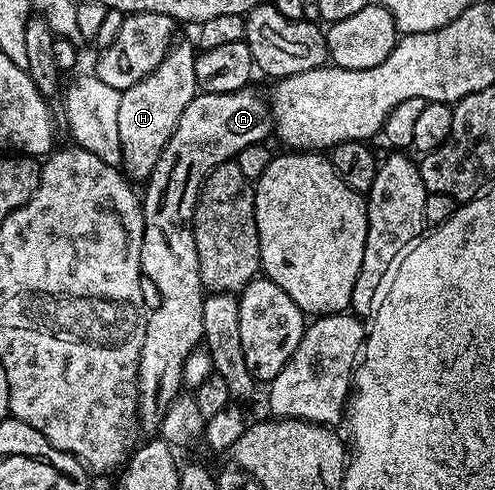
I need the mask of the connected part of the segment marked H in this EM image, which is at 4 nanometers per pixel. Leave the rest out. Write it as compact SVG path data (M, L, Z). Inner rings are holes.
M177 40L166 55L166 59L162 59L162 63L158 63L158 67L154 67L150 75L146 75L138 83L134 83L134 87L123 90L120 94L118 103L118 143L122 147L120 165L133 182L147 182L170 135L174 135L174 127L178 127L178 119L182 119L182 111L186 111L186 107L197 95L194 63L198 53L193 42L188 41Z

